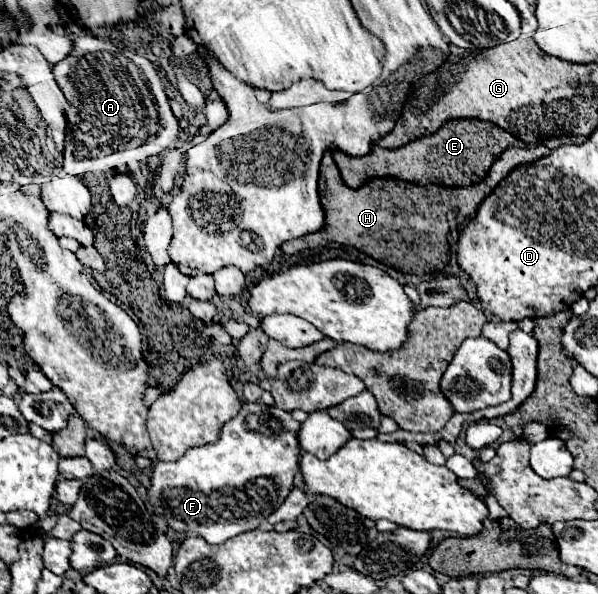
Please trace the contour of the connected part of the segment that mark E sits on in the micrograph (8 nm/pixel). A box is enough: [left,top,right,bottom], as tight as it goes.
[334,119,527,187]

